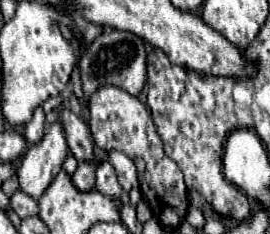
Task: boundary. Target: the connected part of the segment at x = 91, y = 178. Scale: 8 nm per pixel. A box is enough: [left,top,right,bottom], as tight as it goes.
[73,163,95,191]

